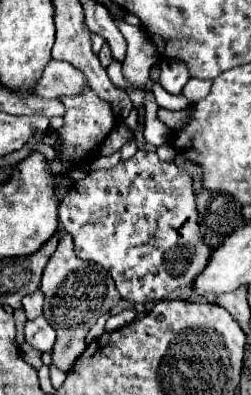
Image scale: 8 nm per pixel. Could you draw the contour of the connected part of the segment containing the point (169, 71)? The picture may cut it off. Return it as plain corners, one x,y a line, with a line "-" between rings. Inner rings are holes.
164,59
164,61
160,61
160,69
162,69
160,85
162,85
168,93
178,95
178,93
182,91
182,87
186,85
186,81
190,79
188,67
186,67
182,61

